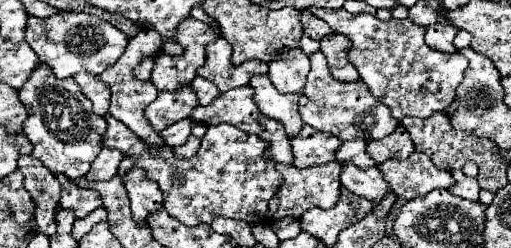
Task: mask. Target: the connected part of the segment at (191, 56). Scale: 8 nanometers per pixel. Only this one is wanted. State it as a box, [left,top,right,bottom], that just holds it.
[152,17,218,91]

